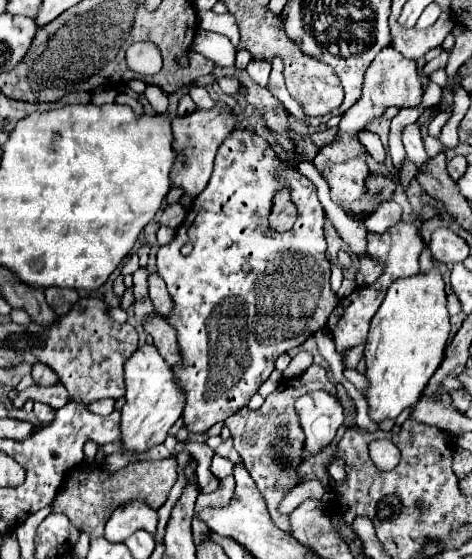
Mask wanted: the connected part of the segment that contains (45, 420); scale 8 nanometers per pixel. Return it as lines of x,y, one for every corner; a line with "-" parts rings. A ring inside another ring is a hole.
35,402
35,416
39,418
39,428
45,428
51,424
51,418
55,418
55,410
47,404
41,404
41,402

